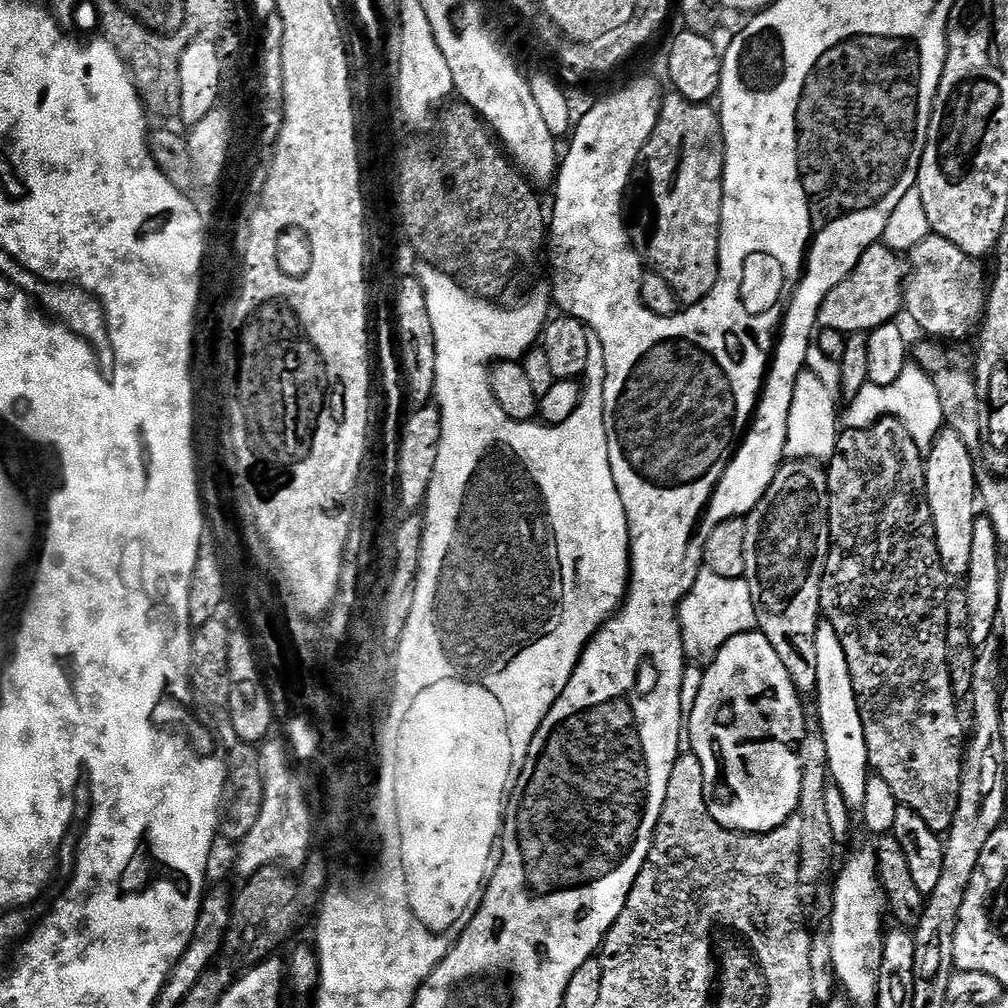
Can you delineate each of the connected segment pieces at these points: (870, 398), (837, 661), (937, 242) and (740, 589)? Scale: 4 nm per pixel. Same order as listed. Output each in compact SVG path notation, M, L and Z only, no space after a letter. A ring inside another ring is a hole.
M915 362L908 363L902 374L898 374L898 379L890 382L890 386L874 386L868 383L847 407L848 413L843 413L842 420L848 428L868 428L885 416L892 416L904 423L914 442L924 450L931 448L936 441L936 435L945 427L942 398L938 398L936 384L931 375Z
M822 622L817 626L814 646L818 661L818 682L814 693L817 706L814 712L820 718L820 729L826 742L828 775L841 790L846 806L851 810L859 810L862 798L866 798L870 765L866 734L862 730L862 714L858 710L858 698L854 694L854 682L850 678L850 662L846 660L846 650L842 648L842 642L832 624Z
M933 234L918 242L918 246L906 256L906 316L908 312L909 318L922 331L941 341L975 337L983 325L984 310L988 306L986 276L984 280L984 272L976 264L979 263L973 257L962 254L954 242L946 242L941 236Z
M704 570L680 604L680 629L684 632L684 655L701 656L704 662L711 661L716 651L730 638L743 632L751 632L757 627L756 607L750 594L747 580L718 578L718 574Z

